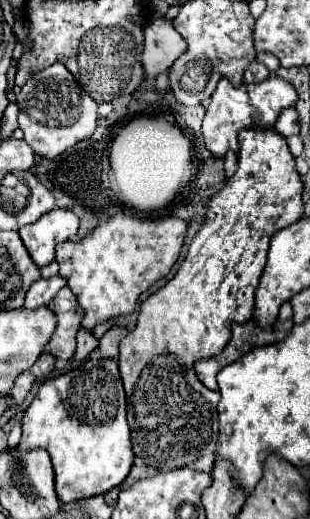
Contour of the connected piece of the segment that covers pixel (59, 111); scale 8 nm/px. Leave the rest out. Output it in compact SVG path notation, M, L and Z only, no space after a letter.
M53 64L33 74L17 94L17 106L19 128L25 134L23 140L33 148L35 154L49 160L89 138L97 126L97 102L79 88L79 84L73 80L73 74L63 64Z

